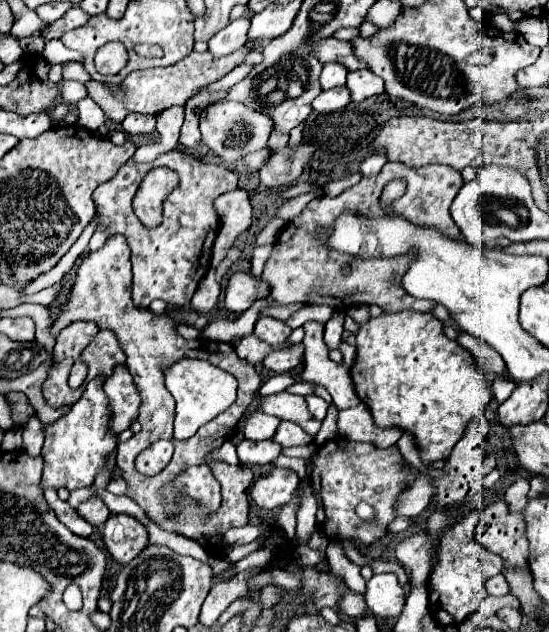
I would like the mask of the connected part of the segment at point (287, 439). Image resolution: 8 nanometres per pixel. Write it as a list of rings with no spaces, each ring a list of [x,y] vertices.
[[[282,421],[280,429],[276,429],[276,435],[272,437],[272,441],[280,443],[282,447],[294,447],[294,445],[308,445],[312,443],[314,437],[306,435],[296,423],[290,421]]]

